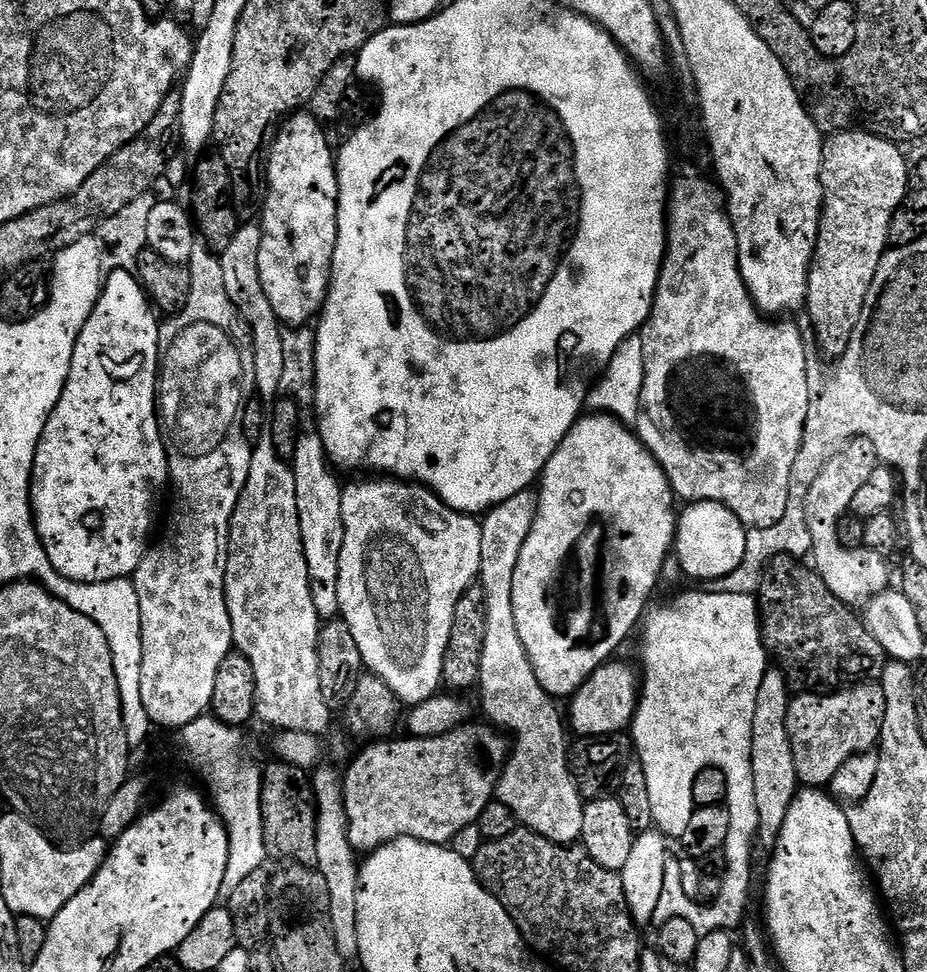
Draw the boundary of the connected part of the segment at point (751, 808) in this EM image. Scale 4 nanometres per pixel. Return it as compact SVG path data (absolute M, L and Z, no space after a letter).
M707 590L697 596L684 592L669 604L654 608L647 613L642 624L644 645L640 648L640 656L644 659L644 672L642 668L636 717L630 725L634 752L646 774L652 823L667 839L679 840L686 834L696 809L693 802L694 779L706 768L722 768L726 774L727 790L724 805L730 810L730 825L722 849L727 860L726 878L723 879L722 890L713 899L714 904L698 906L698 902L684 892L683 879L669 878L663 883L653 923L659 926L683 919L690 922L700 935L733 931L747 915L746 906L752 886L752 848L755 849L760 828L752 760L754 706L758 706L758 686L762 686L762 678L770 667L768 650L760 636L760 605L755 595Z

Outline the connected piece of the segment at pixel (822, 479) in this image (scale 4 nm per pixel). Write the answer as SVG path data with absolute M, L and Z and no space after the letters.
M855 436L820 471L819 478L806 488L808 497L804 500L804 512L808 515L806 530L813 544L810 553L812 566L826 586L830 587L830 592L852 608L867 605L873 597L887 591L890 586L885 556L866 547L846 548L842 546L842 542L838 542L840 520L849 515L858 490L862 490L862 486L870 482L870 474L874 474L877 466L878 457L874 450L874 442L870 442L870 438Z

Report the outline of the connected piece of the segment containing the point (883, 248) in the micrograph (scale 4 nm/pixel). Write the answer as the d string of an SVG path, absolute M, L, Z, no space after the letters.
M836 130L824 142L824 157L820 167L824 211L820 214L816 253L812 256L812 268L808 272L806 313L812 319L812 328L816 331L816 340L821 350L831 358L844 356L850 348L850 338L862 318L874 274L884 253L890 248L890 222L904 200L904 195L908 193L910 164L904 161L900 147L899 143L887 140L884 136L875 136L873 132L863 130Z

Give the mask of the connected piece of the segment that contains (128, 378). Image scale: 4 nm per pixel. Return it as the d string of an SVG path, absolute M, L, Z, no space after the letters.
M109 272L103 281L100 297L86 322L82 334L74 346L74 358L62 398L46 422L46 430L38 442L32 467L32 517L36 520L36 533L58 574L83 584L101 584L107 580L122 580L131 577L142 562L149 543L148 531L152 528L152 503L156 500L156 491L169 483L168 455L164 449L164 439L160 436L160 418L158 415L158 369L160 359L161 321L156 321L157 313L148 299L139 279L130 272Z

